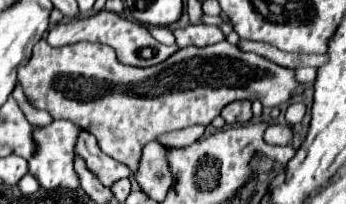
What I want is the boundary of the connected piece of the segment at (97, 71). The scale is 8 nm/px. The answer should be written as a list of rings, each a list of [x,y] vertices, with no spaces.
[[[41,38],[17,80],[35,108],[89,130],[101,150],[127,164],[131,172],[137,172],[143,146],[157,136],[195,124],[209,126],[223,106],[235,100],[259,100],[263,108],[281,106],[297,88],[293,70],[237,50],[227,40],[205,48],[181,48],[157,66],[135,68],[121,64],[109,46],[77,42],[53,48]]]

